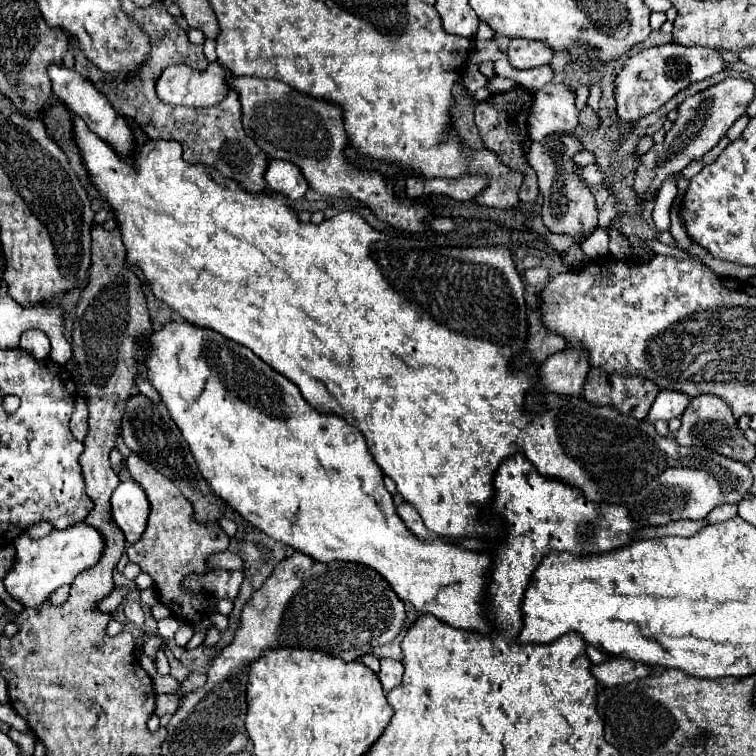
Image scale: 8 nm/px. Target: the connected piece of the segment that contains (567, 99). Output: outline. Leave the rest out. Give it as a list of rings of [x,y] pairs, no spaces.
[[[550,82],[534,96],[528,134],[532,140],[542,140],[552,132],[572,132],[578,124],[576,92],[568,84]]]

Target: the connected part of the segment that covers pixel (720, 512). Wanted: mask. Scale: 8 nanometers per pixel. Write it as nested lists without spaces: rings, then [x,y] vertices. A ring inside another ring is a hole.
[[[722,504],[722,506],[716,506],[706,516],[706,522],[714,524],[714,522],[722,522],[722,520],[728,520],[728,518],[734,518],[734,516],[736,516],[736,504]]]

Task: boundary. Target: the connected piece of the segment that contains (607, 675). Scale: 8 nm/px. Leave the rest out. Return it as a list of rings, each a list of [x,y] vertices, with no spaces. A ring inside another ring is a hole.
[[[610,658],[604,664],[592,664],[592,674],[604,684],[604,686],[616,686],[632,680],[646,678],[650,674],[650,666],[644,666],[642,662],[632,662],[628,658]]]

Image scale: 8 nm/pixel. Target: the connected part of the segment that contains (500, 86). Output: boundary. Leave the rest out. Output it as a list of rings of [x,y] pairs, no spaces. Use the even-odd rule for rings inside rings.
[[[500,76],[490,78],[488,84],[486,84],[486,88],[488,88],[490,92],[504,92],[514,86],[516,86],[516,82],[507,78],[500,78]]]

